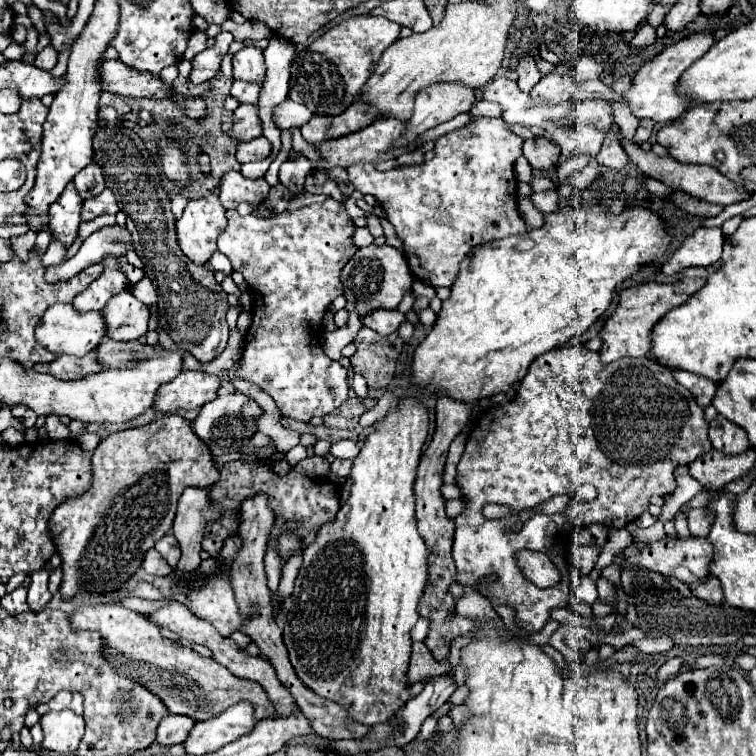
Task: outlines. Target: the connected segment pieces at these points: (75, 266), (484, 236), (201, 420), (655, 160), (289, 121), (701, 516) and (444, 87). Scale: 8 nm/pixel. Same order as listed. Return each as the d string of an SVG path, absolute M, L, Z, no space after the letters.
M118 224L106 226L106 228L90 234L82 242L82 248L76 252L76 256L72 256L70 260L66 260L58 266L50 266L46 270L46 280L48 282L58 282L58 280L72 278L80 270L102 262L102 258L108 256L108 254L124 256L126 254L126 244L130 240L132 238L130 238L126 226L118 226Z
M478 118L462 130L442 136L436 142L436 156L428 162L398 166L386 172L376 170L374 164L354 164L348 168L348 176L358 192L372 194L386 212L388 222L394 226L396 236L404 244L402 250L412 274L434 288L450 288L460 262L476 246L526 232L526 224L518 212L518 182L514 176L514 162L522 156L522 144L524 140L516 136L502 118Z
M234 392L234 394L218 396L212 402L206 402L200 408L198 418L192 422L192 428L198 434L198 438L202 438L210 446L210 452L214 456L222 456L222 454L242 452L248 446L250 438L258 430L256 420L260 416L262 416L262 408L258 406L258 402L254 398L250 398L248 394L242 394L242 392Z
M622 138L622 144L624 144L624 150L628 154L628 158L644 172L648 174L650 178L656 178L660 182L664 182L666 186L674 188L674 190L684 190L688 192L690 196L696 196L700 200L706 200L706 202L712 202L712 204L720 204L720 206L728 206L728 204L734 204L734 202L740 202L740 200L748 200L750 194L742 188L742 186L736 186L734 182L730 182L726 176L722 176L718 170L710 168L710 166L698 166L698 164L680 164L676 162L674 158L662 158L662 156L656 156L654 152L644 152L640 150L636 144L630 144L628 140Z
M286 100L282 104L278 104L274 108L274 122L280 126L280 128L300 128L302 124L306 124L314 114L302 106L302 104L296 104L292 100Z
M694 508L688 512L688 530L694 538L706 538L710 532L712 518L704 508Z
M440 82L434 86L426 86L416 94L414 114L406 128L398 146L412 144L422 132L452 120L460 112L468 112L476 102L474 90L470 86L462 86L462 82Z

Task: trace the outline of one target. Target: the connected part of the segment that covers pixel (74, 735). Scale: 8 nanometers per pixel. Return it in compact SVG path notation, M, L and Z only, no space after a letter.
M70 708L60 712L46 712L40 718L42 730L44 730L44 742L42 746L48 750L54 750L58 754L70 754L76 752L82 736L84 736L84 718L74 714Z

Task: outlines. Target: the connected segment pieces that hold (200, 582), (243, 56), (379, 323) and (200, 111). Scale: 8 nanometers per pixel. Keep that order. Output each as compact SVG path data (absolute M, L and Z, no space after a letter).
M236 532L230 538L226 538L218 558L210 556L208 560L202 560L198 570L194 570L190 574L182 574L182 580L180 580L180 586L186 594L186 606L190 608L190 612L194 616L198 616L200 620L210 622L226 638L246 624L246 616L238 612L234 588L230 584L230 570L232 570L232 564L236 562L236 556L238 556L240 548L242 548L242 540L240 540L240 534Z
M246 44L242 50L232 54L232 66L234 66L234 78L246 80L246 82L262 82L266 74L262 48Z
M374 310L372 314L362 318L362 324L376 330L382 336L388 336L398 330L398 326L406 322L406 316L398 310Z
M178 98L178 104L182 108L186 108L186 116L190 116L190 118L206 116L206 106L204 106L204 102L200 98L186 98L186 100Z

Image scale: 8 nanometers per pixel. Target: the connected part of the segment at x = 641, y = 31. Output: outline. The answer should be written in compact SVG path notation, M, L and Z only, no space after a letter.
M648 22L636 30L636 36L632 38L632 48L646 48L656 40L656 28Z

